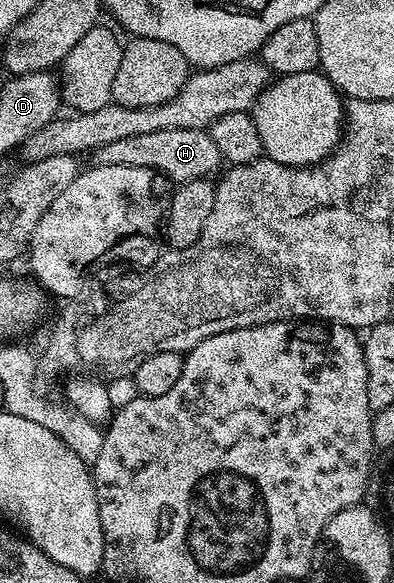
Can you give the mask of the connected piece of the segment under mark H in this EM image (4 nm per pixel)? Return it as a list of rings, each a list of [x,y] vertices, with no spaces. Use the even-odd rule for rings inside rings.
[[[204,129],[151,131],[148,135],[118,139],[115,143],[107,143],[107,147],[96,150],[95,157],[97,157],[95,159],[97,165],[147,167],[153,169],[162,178],[170,177],[173,183],[212,178],[212,173],[217,168],[220,170],[223,165],[219,148],[212,142],[209,132]]]

